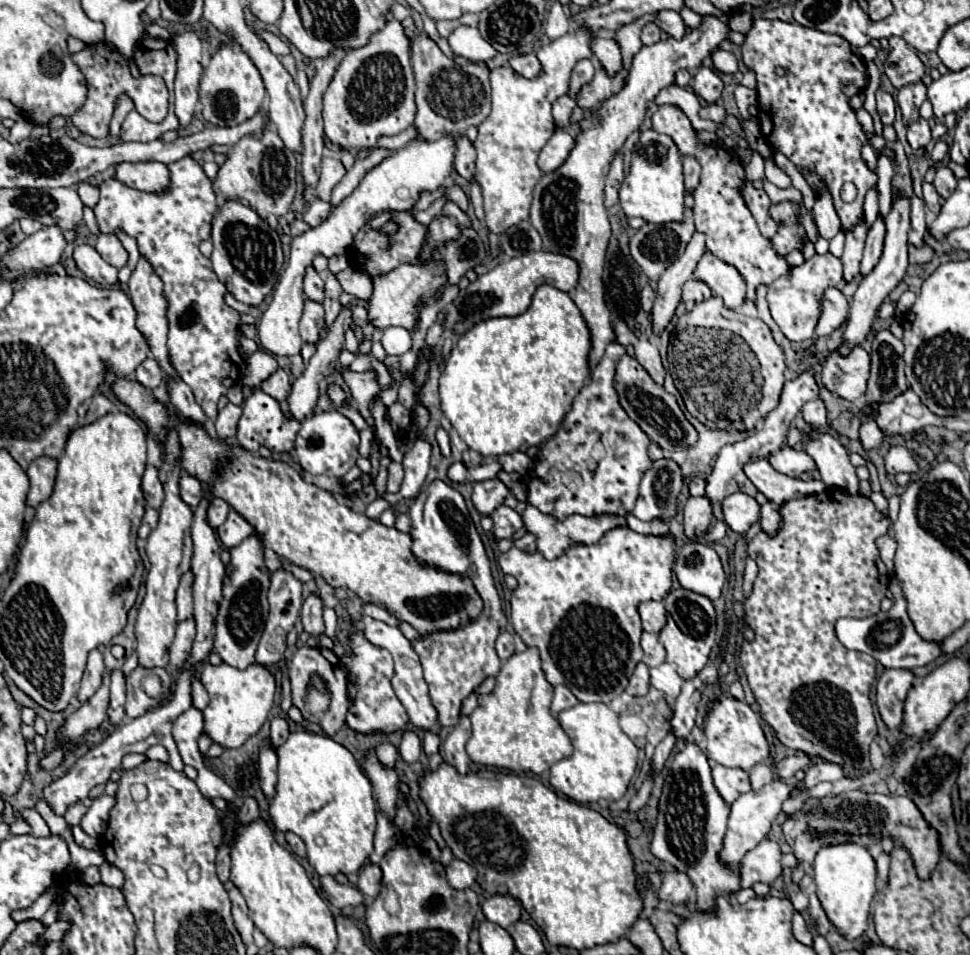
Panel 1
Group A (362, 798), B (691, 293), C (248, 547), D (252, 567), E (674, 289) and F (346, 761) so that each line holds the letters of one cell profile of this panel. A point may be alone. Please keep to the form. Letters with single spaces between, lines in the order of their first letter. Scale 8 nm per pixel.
A F
B
C D
E

